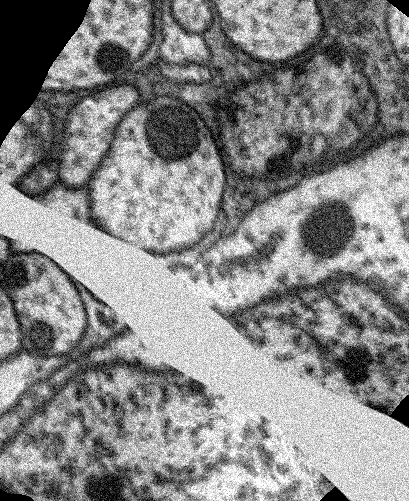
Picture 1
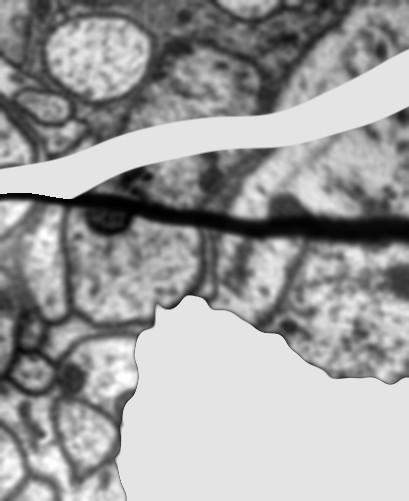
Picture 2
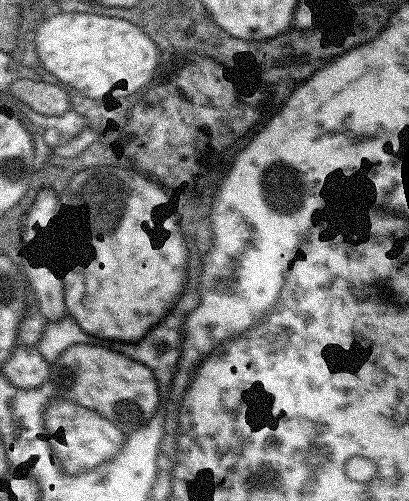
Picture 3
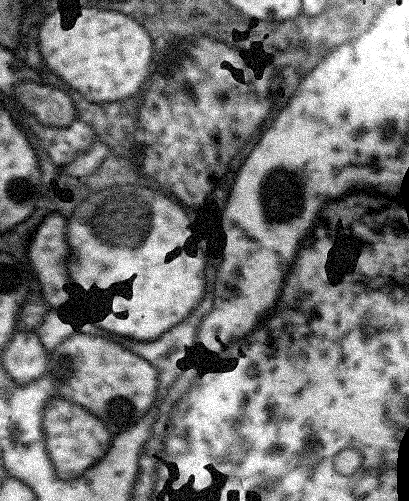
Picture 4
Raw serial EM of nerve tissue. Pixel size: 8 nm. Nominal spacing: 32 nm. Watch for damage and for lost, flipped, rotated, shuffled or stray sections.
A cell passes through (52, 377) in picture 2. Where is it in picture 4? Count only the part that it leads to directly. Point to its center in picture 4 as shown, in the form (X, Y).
(26, 359)

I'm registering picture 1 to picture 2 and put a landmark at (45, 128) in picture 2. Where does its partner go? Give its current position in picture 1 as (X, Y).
(172, 25)

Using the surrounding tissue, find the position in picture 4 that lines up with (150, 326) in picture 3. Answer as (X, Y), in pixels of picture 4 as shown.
(169, 325)

